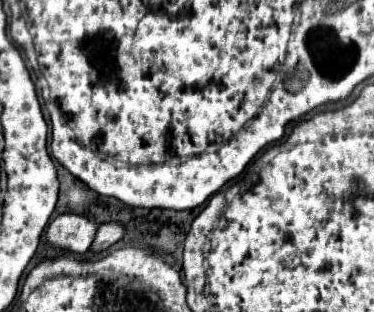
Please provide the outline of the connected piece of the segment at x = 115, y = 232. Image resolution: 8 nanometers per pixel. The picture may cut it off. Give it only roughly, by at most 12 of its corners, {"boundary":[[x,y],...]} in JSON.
{"boundary":[[118,221],[98,227],[92,251],[108,249],[126,235]]}

